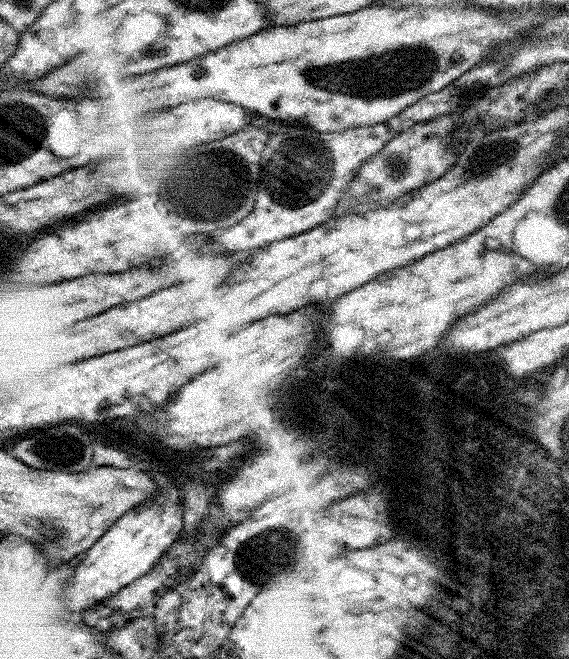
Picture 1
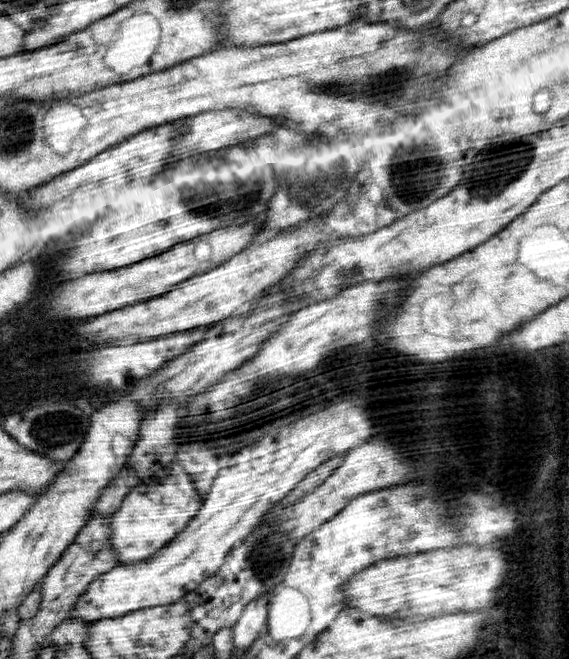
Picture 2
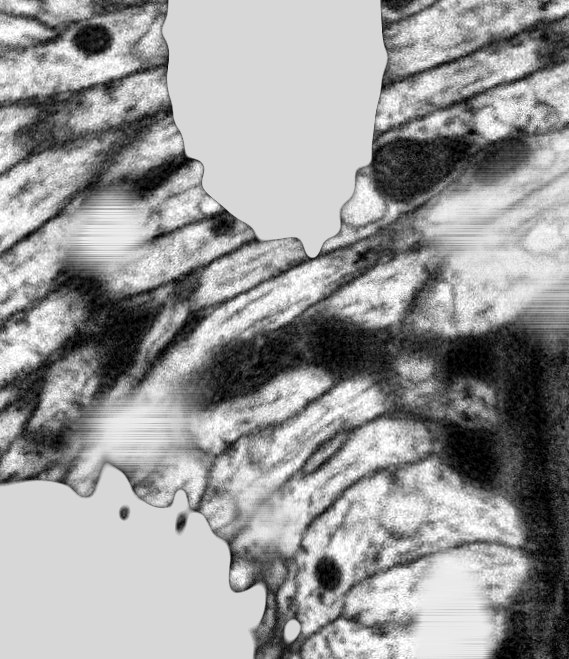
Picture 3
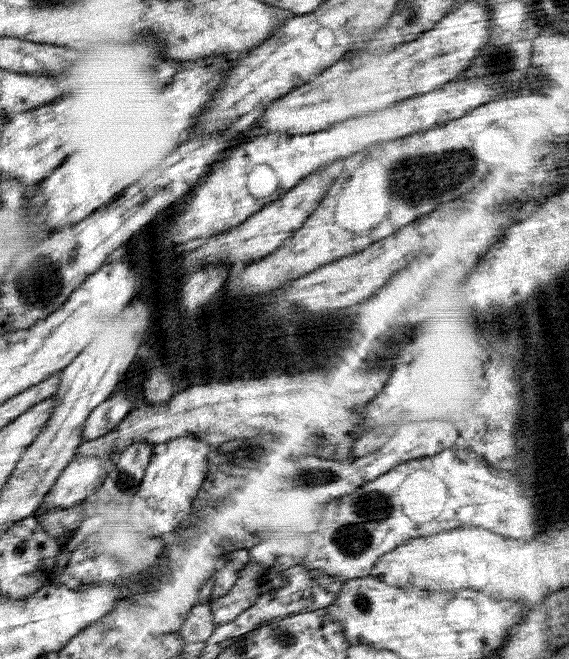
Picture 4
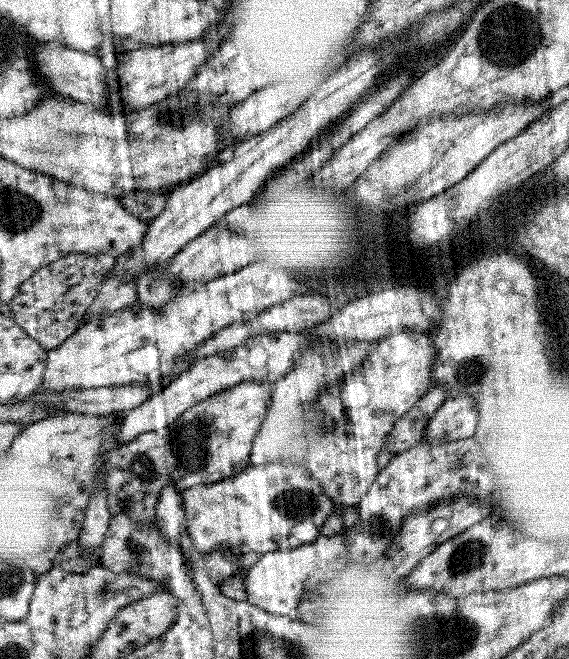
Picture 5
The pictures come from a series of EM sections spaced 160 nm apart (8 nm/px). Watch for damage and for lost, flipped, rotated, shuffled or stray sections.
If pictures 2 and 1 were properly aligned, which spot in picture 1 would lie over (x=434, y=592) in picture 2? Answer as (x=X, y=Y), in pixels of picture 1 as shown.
(x=421, y=583)

